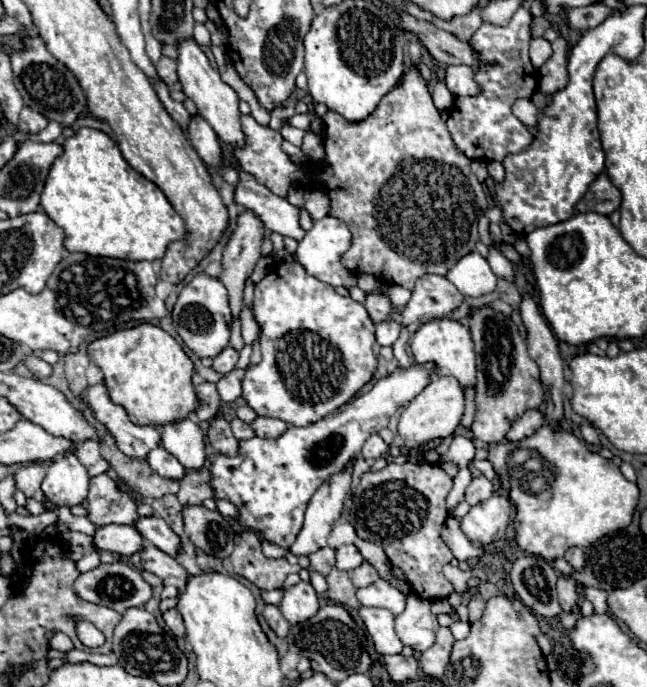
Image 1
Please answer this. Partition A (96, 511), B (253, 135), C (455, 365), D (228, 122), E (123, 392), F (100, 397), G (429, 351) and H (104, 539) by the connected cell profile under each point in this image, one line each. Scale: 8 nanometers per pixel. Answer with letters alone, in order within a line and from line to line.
A
B
C G
D
E
F
H

